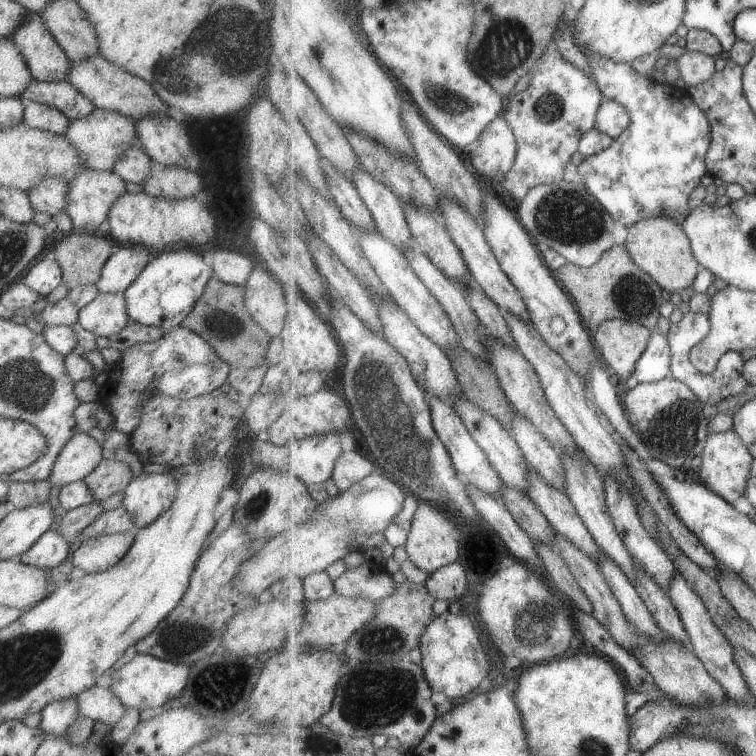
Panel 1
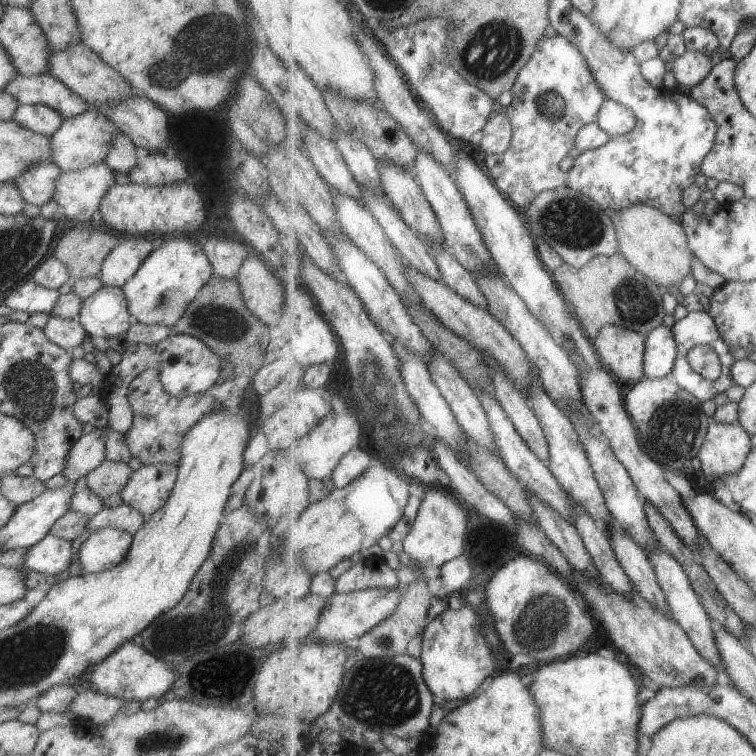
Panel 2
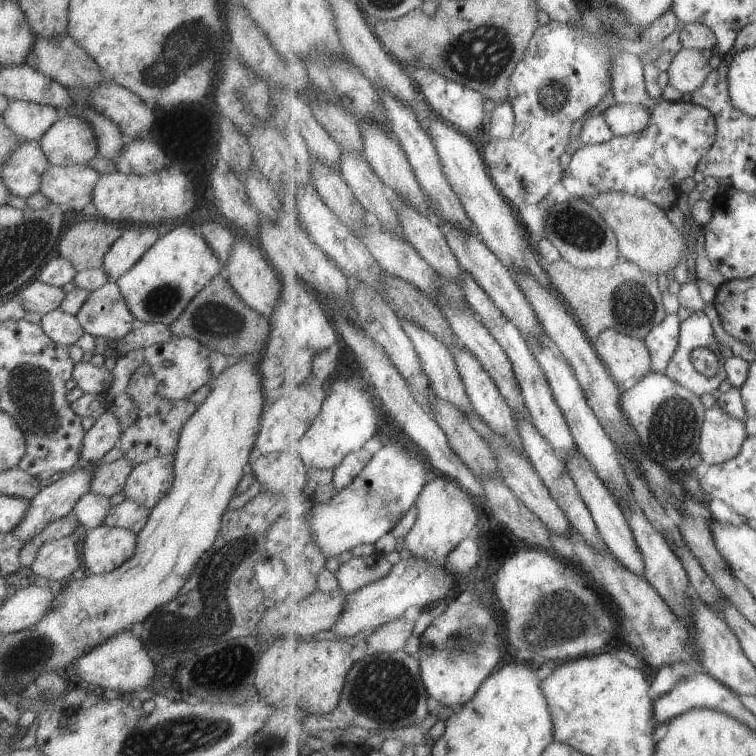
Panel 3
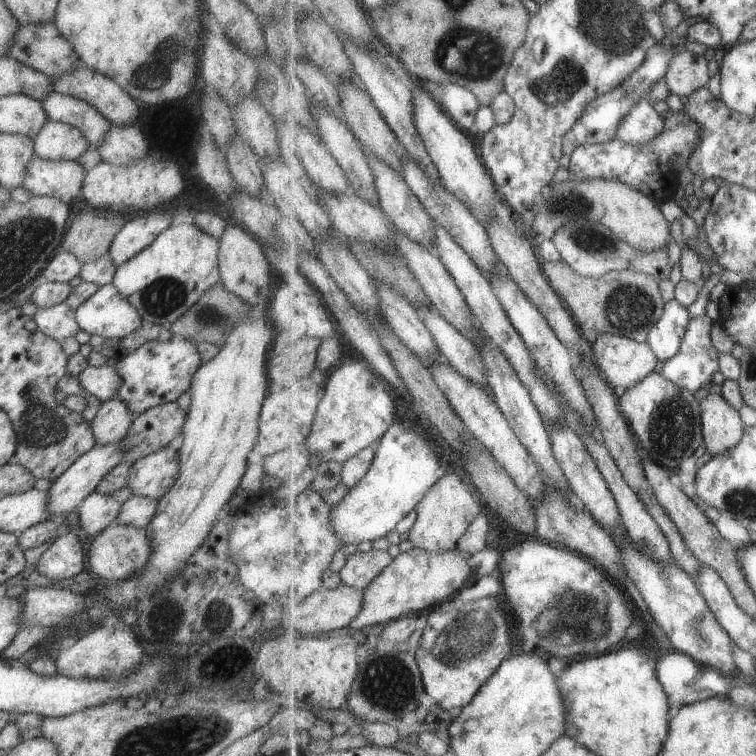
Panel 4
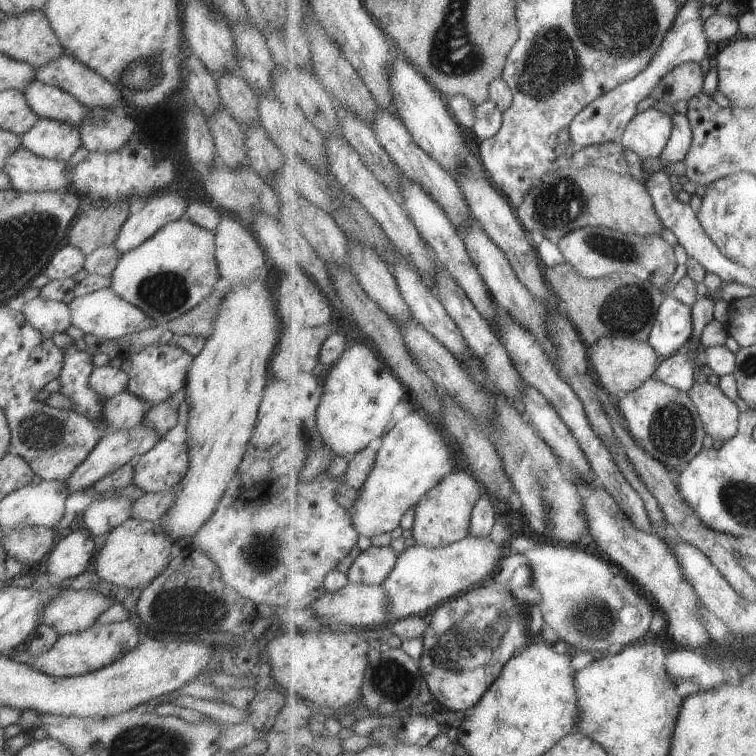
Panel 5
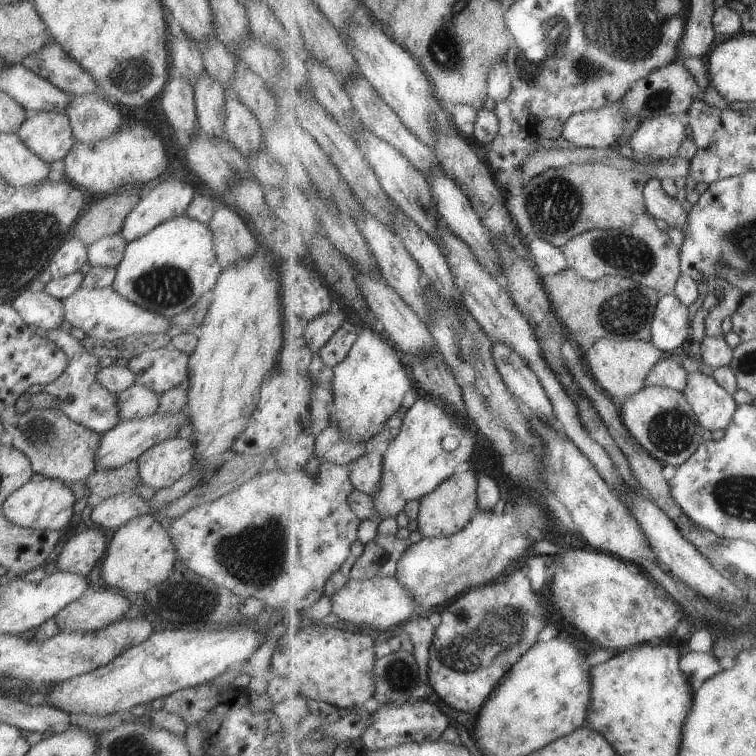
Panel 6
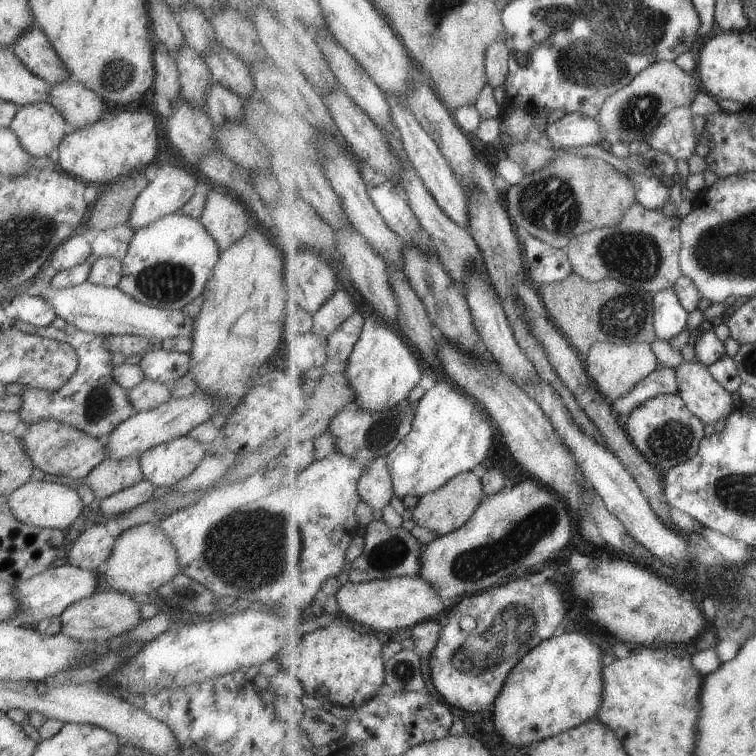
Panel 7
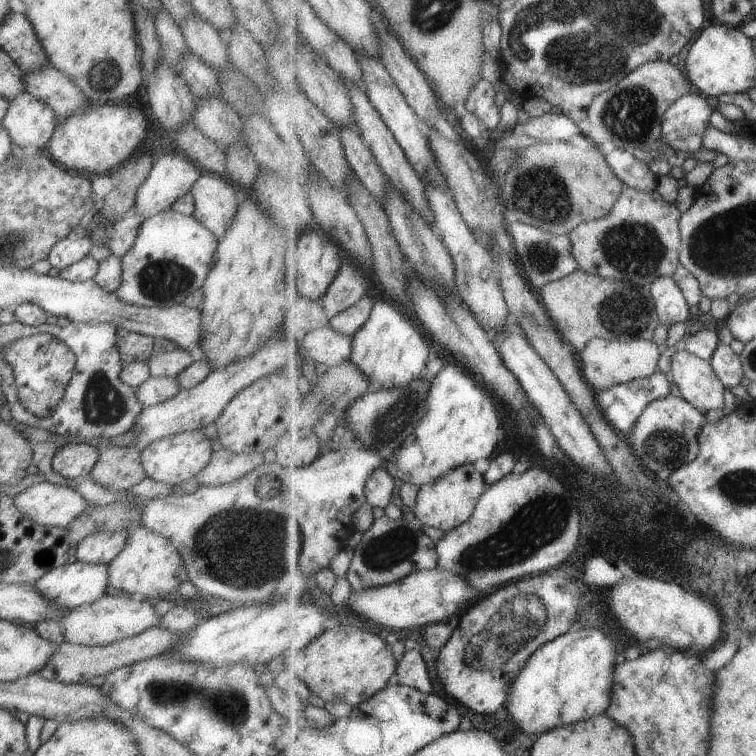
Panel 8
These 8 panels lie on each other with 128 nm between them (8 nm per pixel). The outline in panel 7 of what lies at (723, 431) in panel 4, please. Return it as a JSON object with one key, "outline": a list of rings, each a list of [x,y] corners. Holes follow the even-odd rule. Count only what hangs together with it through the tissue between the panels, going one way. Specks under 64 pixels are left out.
{"outline":[[[684,361],[679,364],[677,382],[687,407],[705,424],[714,424],[721,418],[734,412],[733,394],[726,390],[714,375],[709,366],[699,362]]]}

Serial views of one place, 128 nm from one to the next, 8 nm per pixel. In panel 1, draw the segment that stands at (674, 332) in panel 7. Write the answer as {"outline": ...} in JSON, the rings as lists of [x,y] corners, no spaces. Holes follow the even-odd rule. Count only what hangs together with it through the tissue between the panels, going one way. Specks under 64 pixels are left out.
{"outline":[[[653,333],[646,352],[639,359],[637,369],[627,379],[627,386],[632,389],[641,383],[654,383],[671,376],[672,348],[668,335]]]}

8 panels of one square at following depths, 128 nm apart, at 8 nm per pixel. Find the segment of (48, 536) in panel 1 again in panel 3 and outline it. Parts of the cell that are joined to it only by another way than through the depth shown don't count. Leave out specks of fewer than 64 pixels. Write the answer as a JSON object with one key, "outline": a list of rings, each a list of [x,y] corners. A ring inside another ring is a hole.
{"outline":[[[68,536],[45,542],[37,550],[35,560],[29,569],[34,575],[47,579],[47,581],[60,581],[68,579],[79,568],[79,556],[75,544]]]}

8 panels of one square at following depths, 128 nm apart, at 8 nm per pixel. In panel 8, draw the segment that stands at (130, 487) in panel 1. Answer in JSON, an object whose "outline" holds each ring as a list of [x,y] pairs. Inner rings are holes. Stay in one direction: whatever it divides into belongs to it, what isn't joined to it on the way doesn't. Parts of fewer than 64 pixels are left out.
{"outline":[[[194,430],[150,442],[141,448],[140,459],[147,477],[173,487],[205,467],[211,453],[211,441],[200,430]]]}

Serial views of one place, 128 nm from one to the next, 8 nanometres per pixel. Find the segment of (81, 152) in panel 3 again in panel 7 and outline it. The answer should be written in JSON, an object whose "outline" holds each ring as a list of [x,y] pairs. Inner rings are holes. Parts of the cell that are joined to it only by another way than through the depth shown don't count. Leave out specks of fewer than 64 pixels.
{"outline":[[[50,102],[19,107],[8,127],[33,158],[48,157],[65,135],[65,121]]]}

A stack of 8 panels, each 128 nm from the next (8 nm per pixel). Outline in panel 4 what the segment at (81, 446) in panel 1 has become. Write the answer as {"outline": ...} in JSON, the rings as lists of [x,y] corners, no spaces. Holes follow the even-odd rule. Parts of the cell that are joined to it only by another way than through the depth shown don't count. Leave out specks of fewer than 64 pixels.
{"outline":[[[117,396],[101,402],[99,410],[90,423],[95,445],[103,446],[111,442],[120,442],[131,422],[133,422],[131,412]]]}

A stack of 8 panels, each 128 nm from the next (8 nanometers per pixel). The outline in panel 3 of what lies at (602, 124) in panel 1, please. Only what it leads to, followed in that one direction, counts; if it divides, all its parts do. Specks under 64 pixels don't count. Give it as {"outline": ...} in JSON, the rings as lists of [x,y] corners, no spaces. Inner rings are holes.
{"outline":[[[616,103],[605,112],[605,120],[613,128],[616,138],[641,134],[651,126],[651,118],[653,112],[643,104]]]}

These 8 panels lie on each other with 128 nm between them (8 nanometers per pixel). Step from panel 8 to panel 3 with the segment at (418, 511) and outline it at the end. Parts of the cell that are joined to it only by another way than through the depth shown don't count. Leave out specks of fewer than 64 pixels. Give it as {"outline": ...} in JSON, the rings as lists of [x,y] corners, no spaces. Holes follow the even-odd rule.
{"outline":[[[438,474],[436,479],[426,484],[417,504],[418,520],[413,531],[404,539],[404,545],[411,554],[427,558],[431,564],[437,564],[439,557],[448,557],[454,549],[458,549],[479,522],[472,495],[455,478]]]}

